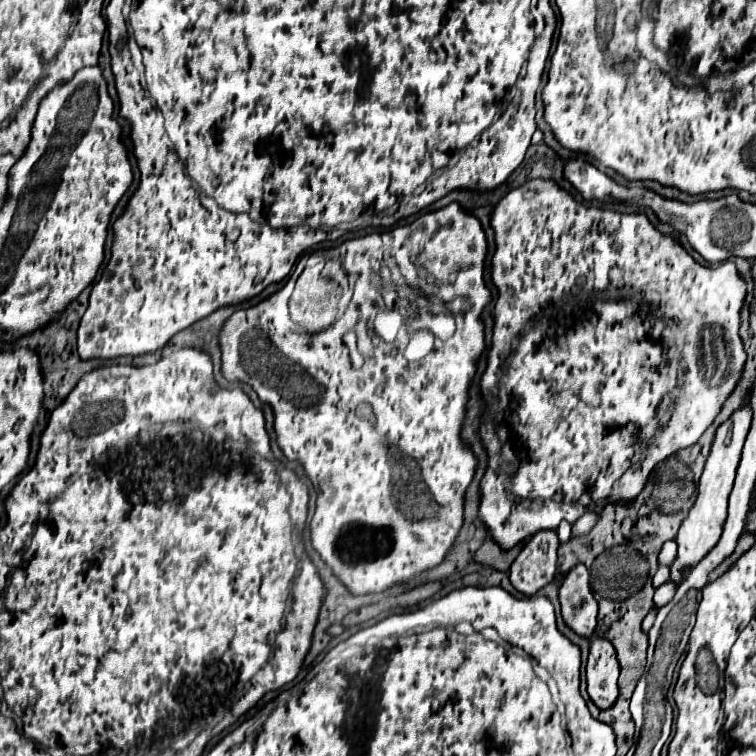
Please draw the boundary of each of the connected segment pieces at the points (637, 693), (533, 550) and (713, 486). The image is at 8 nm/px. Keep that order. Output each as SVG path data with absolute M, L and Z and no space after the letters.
M638 684L638 688L634 690L634 696L632 696L632 702L630 702L630 712L636 718L636 724L642 724L646 718L644 716L644 694L646 694L644 686Z
M542 530L534 534L508 572L512 586L524 596L534 596L534 592L550 584L556 574L559 545L554 530Z
M746 404L734 416L730 416L716 432L712 452L710 452L710 456L706 460L704 472L702 472L700 482L698 482L696 502L690 508L686 520L682 522L680 530L676 534L678 554L676 554L676 560L670 564L670 580L676 586L684 580L684 576L682 576L684 568L694 568L720 540L722 526L724 526L724 520L726 520L728 494L730 494L730 488L734 484L734 476L736 476L736 468L738 468L738 462L740 462L740 454L742 454L742 446L744 446L748 428L750 428L750 406Z

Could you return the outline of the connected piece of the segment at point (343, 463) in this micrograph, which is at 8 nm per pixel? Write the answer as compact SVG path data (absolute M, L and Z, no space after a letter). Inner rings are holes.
M452 204L425 213L410 225L396 226L390 229L389 233L372 233L360 237L366 240L370 238L372 252L360 252L358 258L354 258L356 254L352 252L352 244L358 244L358 238L347 240L340 246L340 260L346 260L348 256L348 260L358 260L358 266L372 268L372 272L368 274L368 282L374 290L374 305L384 301L382 293L371 283L371 274L379 271L381 264L391 257L396 258L396 265L406 283L420 291L423 290L426 296L434 296L442 301L454 300L456 296L466 298L462 308L454 314L454 336L446 340L444 346L436 346L430 356L418 362L418 366L406 362L406 358L402 356L400 360L386 354L380 356L380 350L372 344L370 336L366 334L366 329L373 328L373 319L377 314L373 306L370 310L372 314L368 314L368 318L354 318L360 322L350 324L346 318L340 318L328 330L322 330L318 334L302 330L302 326L292 322L288 314L288 300L294 290L294 278L290 278L282 290L262 300L260 304L248 310L234 312L220 332L224 376L228 380L240 380L244 384L250 384L260 396L260 400L272 406L276 416L274 426L278 434L278 444L284 456L288 460L298 460L304 466L308 478L312 480L318 492L316 512L310 522L312 546L342 580L342 584L346 584L346 588L350 588L350 592L354 592L356 596L382 592L392 584L406 582L410 580L410 576L434 568L434 564L442 562L442 556L446 556L450 544L454 542L454 536L462 528L462 496L468 484L472 482L476 458L470 452L470 448L460 446L460 426L464 420L464 406L468 402L468 386L476 372L476 358L484 350L484 344L476 344L476 328L484 334L480 314L482 308L490 302L490 290L484 284L484 230L478 218L466 214L464 210L460 214L456 208L458 206ZM415 239L424 239L422 248L416 245ZM420 266L426 270L426 274L430 274L436 280L438 286L425 282L427 280L422 278L424 275L421 275ZM450 274L462 274L462 282L448 282ZM348 330L360 334L358 350L364 356L370 356L370 360L374 360L374 366L380 368L376 370L378 374L374 382L370 382L370 372L366 372L366 364L362 364L362 368L352 368L348 350L342 342L342 336ZM362 408L370 408L372 414L362 412Z

